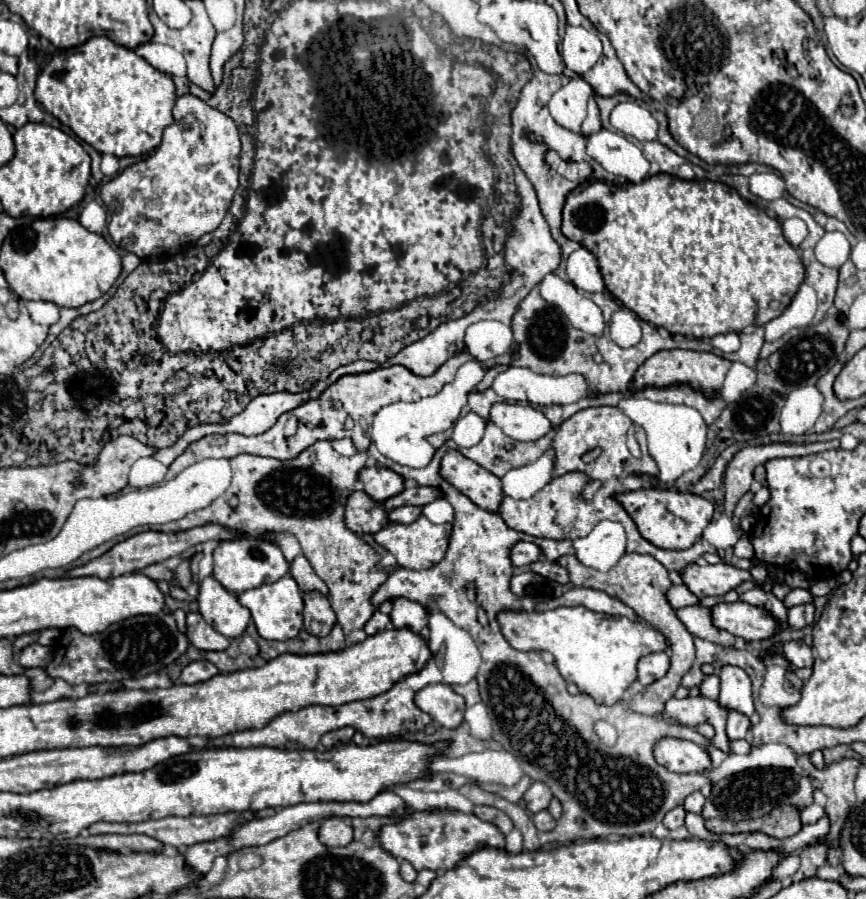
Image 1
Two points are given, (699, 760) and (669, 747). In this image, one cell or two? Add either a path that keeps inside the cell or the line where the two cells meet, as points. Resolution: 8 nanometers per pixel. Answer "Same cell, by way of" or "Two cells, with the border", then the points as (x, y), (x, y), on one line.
Same cell, by way of (692, 753)

